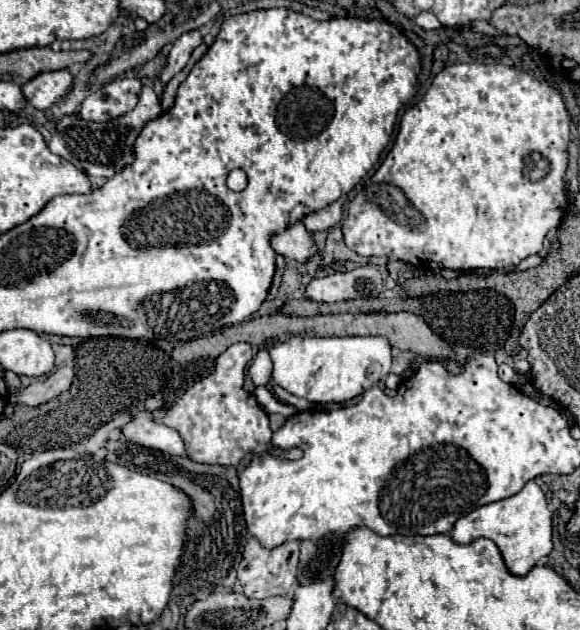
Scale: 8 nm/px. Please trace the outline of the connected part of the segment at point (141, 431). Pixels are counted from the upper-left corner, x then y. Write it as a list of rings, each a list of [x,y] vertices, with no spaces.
[[[138,410],[136,420],[122,426],[122,432],[124,432],[126,440],[130,440],[134,444],[154,448],[154,450],[160,450],[164,454],[174,454],[174,456],[186,454],[182,436],[174,428],[154,422],[148,416],[148,412],[144,412],[144,410]]]

